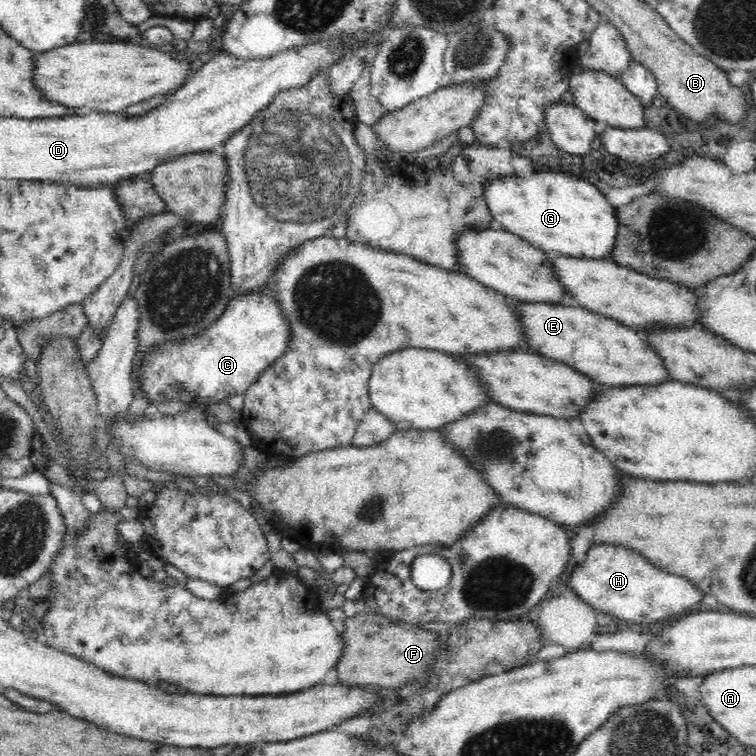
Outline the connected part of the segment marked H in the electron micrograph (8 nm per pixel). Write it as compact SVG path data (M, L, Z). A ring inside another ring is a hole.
M617 544L592 546L588 550L587 558L582 562L584 562L582 565L576 564L571 570L572 574L568 576L568 586L574 589L576 595L590 604L597 612L612 614L615 620L629 621L633 624L638 622L638 624L650 626L650 624L656 624L662 620L668 622L668 618L688 614L690 610L696 612L696 606L702 606L700 602L705 595L690 579L661 570L653 566L642 554L624 546L617 546Z

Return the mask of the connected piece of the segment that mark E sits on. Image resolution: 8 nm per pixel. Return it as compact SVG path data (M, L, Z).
M515 300L514 307L516 307L518 317L525 327L526 346L531 352L540 353L546 358L566 363L596 383L612 388L614 386L636 386L636 384L652 385L666 382L671 377L664 367L665 359L658 355L658 351L646 339L643 339L643 335L626 329L613 318L586 310L575 303L550 304Z

